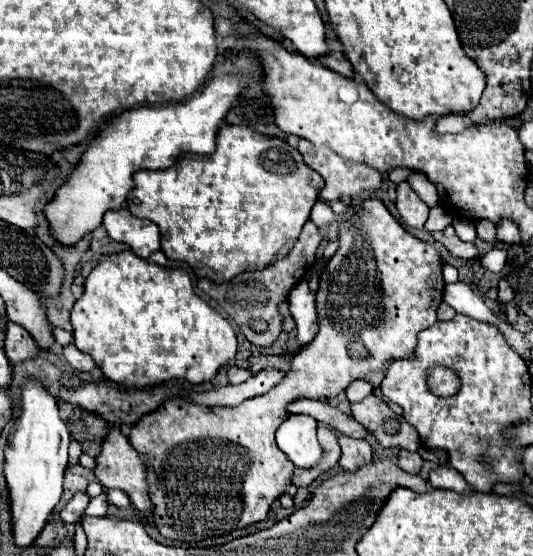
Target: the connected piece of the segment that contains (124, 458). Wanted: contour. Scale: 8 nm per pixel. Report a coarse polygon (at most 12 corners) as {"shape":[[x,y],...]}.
{"shape":[[120,428],[104,438],[94,476],[152,512],[140,454]]}

